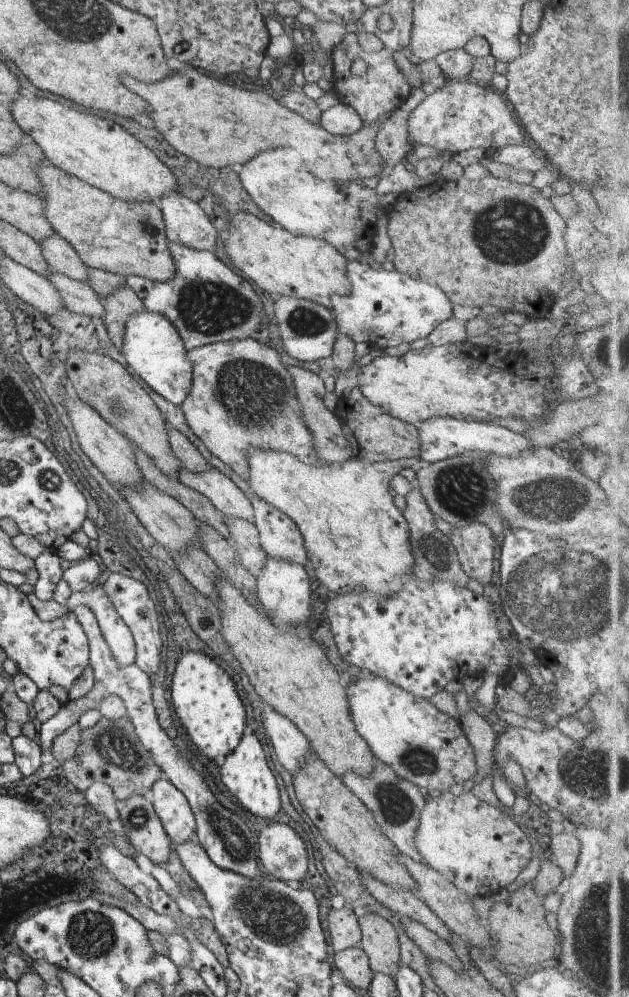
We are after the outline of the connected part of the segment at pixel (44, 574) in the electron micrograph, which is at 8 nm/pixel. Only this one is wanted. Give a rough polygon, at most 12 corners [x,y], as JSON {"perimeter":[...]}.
{"perimeter":[[46,549],[34,562],[40,578],[35,595],[53,600],[63,574],[61,559]]}

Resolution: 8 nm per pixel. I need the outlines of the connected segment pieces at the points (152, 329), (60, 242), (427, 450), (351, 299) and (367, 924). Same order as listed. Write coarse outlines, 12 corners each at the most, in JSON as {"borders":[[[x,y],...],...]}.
{"borders":[[[143,309],[121,352],[161,398],[181,406],[193,367],[176,328]],[[60,236],[38,242],[52,272],[86,281],[86,267]],[[431,417],[416,425],[423,464],[480,451],[534,449],[492,423]],[[345,267],[337,332],[355,344],[412,343],[453,316],[438,285]],[[382,916],[359,918],[360,948],[370,969],[396,978],[399,939]]]}

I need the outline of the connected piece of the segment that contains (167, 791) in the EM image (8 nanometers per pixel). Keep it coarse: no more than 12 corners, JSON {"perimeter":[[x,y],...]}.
{"perimeter":[[159,779],[148,794],[166,835],[196,840],[186,796]]}

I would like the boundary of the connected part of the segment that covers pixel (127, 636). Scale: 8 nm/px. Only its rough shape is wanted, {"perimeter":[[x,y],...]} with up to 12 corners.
{"perimeter":[[102,585],[72,594],[89,607],[118,665],[135,664],[133,635]]}

